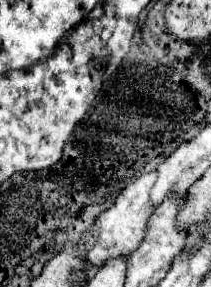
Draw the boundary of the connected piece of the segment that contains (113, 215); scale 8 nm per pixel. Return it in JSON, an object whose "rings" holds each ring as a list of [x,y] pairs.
{"rings":[[[157,170],[153,172],[147,172],[143,176],[139,176],[135,182],[131,182],[115,200],[115,204],[105,210],[95,226],[99,230],[99,242],[93,246],[89,258],[93,262],[93,266],[103,266],[103,262],[107,258],[117,258],[117,256],[123,256],[123,254],[131,254],[135,250],[135,246],[139,246],[147,234],[147,222],[151,220],[153,212],[155,212],[155,204],[151,204],[151,198],[149,198],[149,192],[155,184],[155,178],[157,178]]]}

